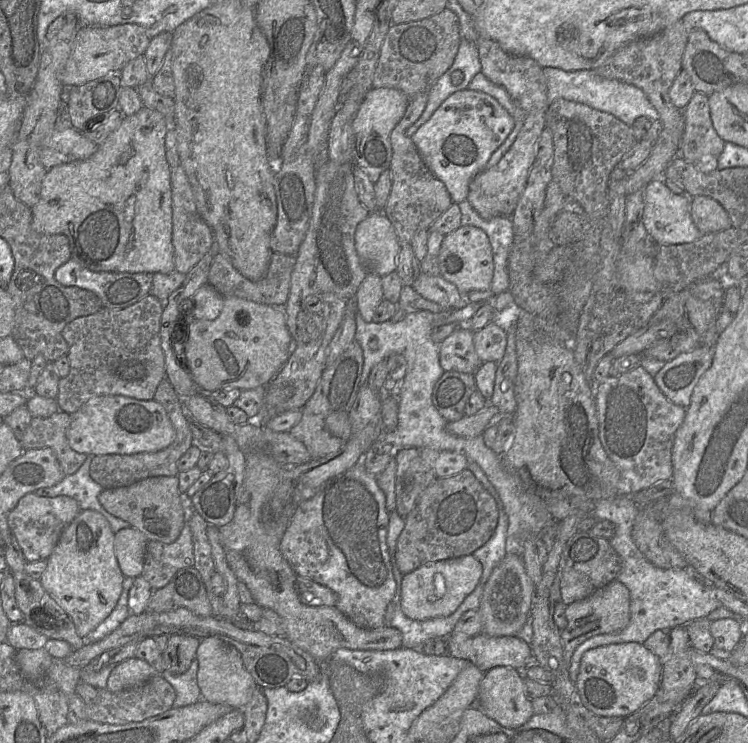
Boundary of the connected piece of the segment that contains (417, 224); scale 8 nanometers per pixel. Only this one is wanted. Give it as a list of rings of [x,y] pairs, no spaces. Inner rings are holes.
[[[424,92],[409,99],[402,118],[390,133],[392,147],[391,190],[383,213],[393,225],[400,246],[410,244],[417,231],[429,230],[435,220],[453,203],[444,183],[430,171],[415,144],[406,135],[407,129],[423,112],[427,96],[428,93]]]

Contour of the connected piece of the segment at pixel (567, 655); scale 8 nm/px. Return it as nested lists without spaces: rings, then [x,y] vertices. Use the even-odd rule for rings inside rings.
[[[617,579],[596,590],[590,596],[566,606],[566,627],[561,630],[564,666],[569,671],[569,663],[577,647],[587,639],[600,635],[616,633],[624,629],[630,620],[630,593]]]

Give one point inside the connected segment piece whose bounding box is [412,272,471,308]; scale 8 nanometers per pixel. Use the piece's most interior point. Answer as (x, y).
(435, 288)

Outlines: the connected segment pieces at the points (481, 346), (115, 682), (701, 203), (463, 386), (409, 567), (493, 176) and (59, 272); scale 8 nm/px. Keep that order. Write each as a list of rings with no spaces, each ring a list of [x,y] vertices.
[[[491,321],[484,328],[473,332],[473,342],[476,353],[483,362],[498,363],[505,353],[507,334],[498,324]]]
[[[132,657],[114,666],[105,688],[110,692],[119,692],[142,684],[157,674],[147,662]]]
[[[708,196],[690,197],[690,212],[694,224],[702,234],[718,232],[731,227],[726,210],[718,201]]]
[[[444,371],[434,385],[432,402],[447,421],[457,421],[466,415],[466,402],[476,389],[474,374]]]
[[[467,468],[455,475],[435,479],[404,517],[405,525],[395,550],[400,572],[404,575],[424,564],[472,554],[492,537],[498,517],[495,498]]]
[[[478,34],[475,45],[481,64],[481,73],[491,82],[502,86],[525,112],[525,120],[514,142],[500,161],[476,174],[469,183],[466,200],[484,219],[511,216],[527,183],[531,167],[536,161],[537,143],[546,127],[548,109],[547,85],[543,68],[533,59],[505,52],[500,45]]]
[[[69,259],[55,271],[56,280],[64,286],[76,286],[92,291],[100,299],[103,308],[120,309],[130,306],[150,293],[153,274],[130,272],[95,272]]]

